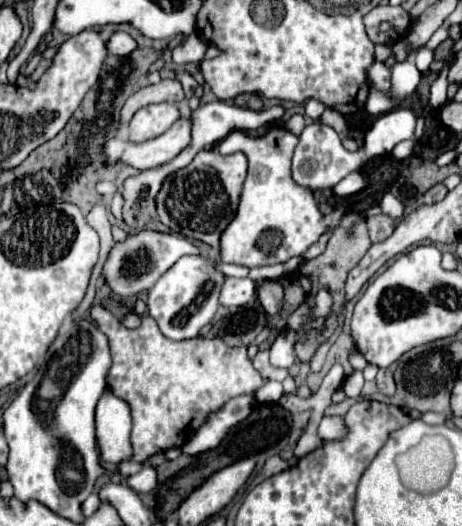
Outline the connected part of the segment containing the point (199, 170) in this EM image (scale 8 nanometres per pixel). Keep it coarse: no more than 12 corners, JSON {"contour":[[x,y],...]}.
{"contour":[[200,150],[156,196],[172,232],[218,248],[248,160]]}

